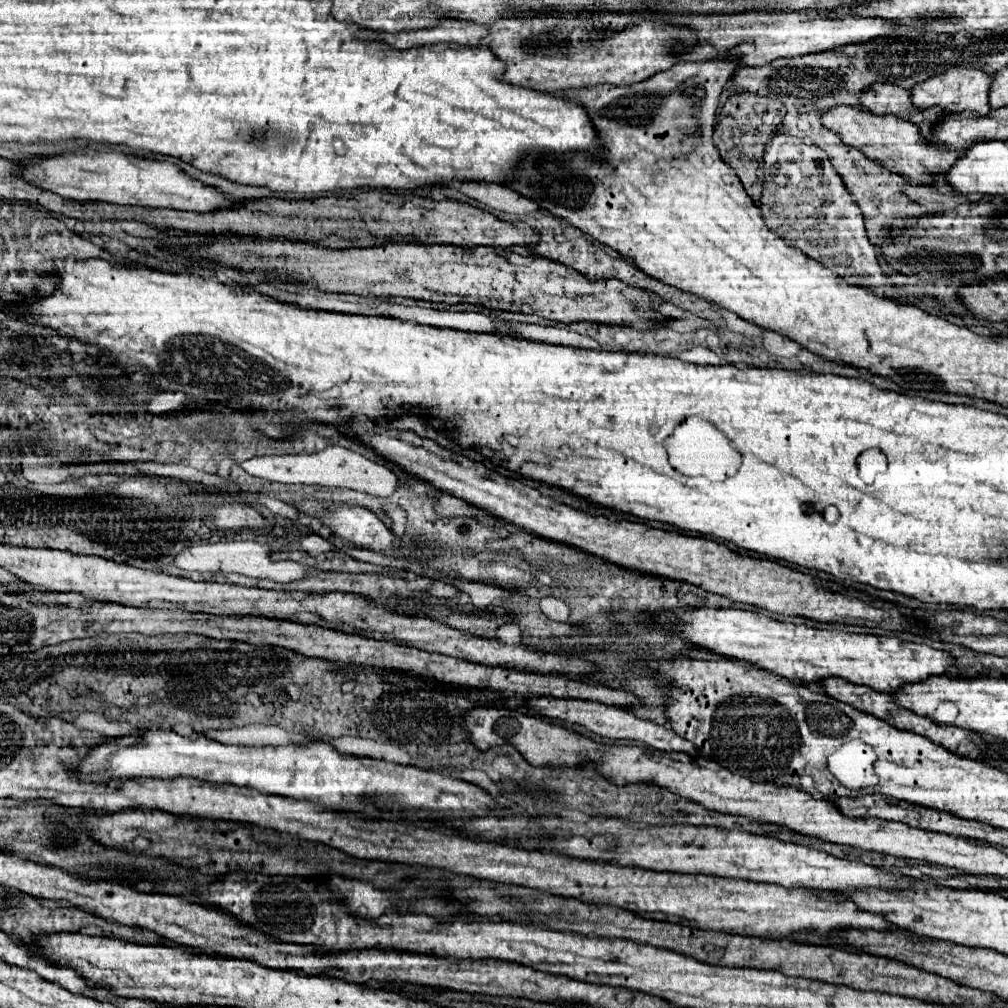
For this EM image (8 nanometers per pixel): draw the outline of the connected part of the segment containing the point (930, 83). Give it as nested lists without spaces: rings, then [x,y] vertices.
[[[951,67],[941,75],[933,75],[923,83],[913,85],[911,89],[911,103],[917,109],[927,109],[927,107],[941,107],[945,113],[959,113],[959,111],[973,111],[977,115],[987,115],[991,111],[989,105],[989,83],[991,77],[979,69],[971,67]]]

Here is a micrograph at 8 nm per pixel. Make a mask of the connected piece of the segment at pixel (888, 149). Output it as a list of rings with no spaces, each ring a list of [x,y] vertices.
[[[835,105],[829,111],[825,111],[821,115],[823,125],[837,133],[841,137],[841,141],[845,145],[857,147],[859,151],[865,153],[867,159],[877,161],[879,165],[887,167],[889,171],[909,177],[911,181],[917,181],[921,185],[937,185],[943,187],[945,185],[945,171],[959,159],[959,155],[963,151],[949,151],[949,149],[939,149],[931,143],[927,143],[919,129],[907,121],[901,121],[895,115],[873,115],[865,109],[857,109],[857,107],[849,107],[849,105]]]

